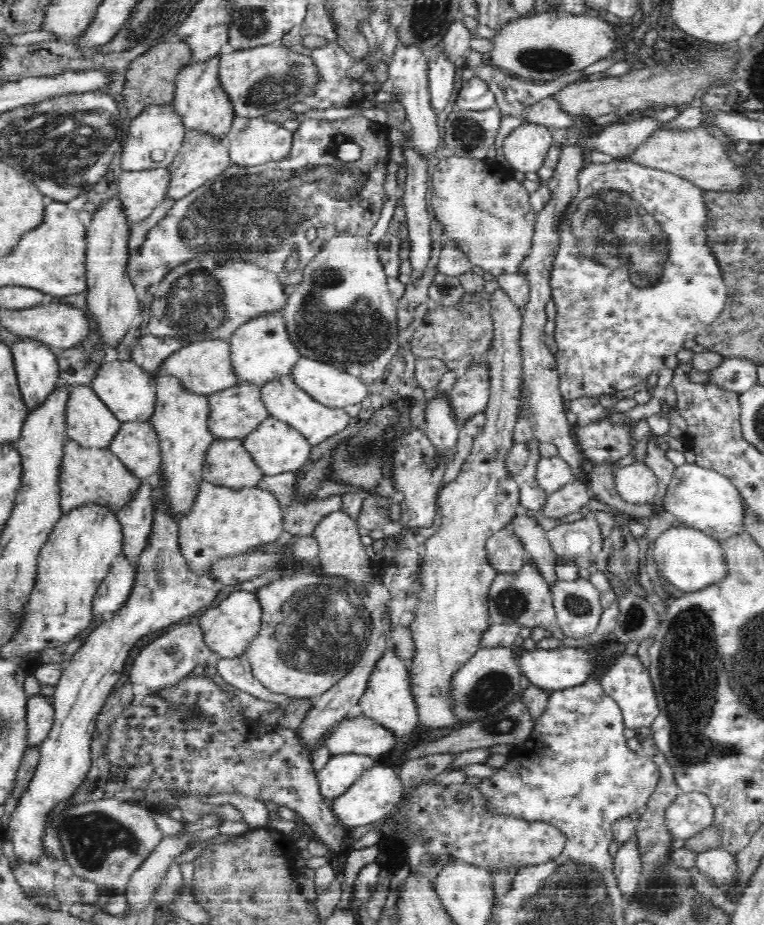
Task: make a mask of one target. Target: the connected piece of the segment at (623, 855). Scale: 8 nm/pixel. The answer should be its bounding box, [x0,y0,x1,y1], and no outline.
[614,836,641,894]

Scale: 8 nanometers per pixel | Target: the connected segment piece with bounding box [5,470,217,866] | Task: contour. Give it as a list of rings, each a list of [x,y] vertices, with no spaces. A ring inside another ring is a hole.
[[[160,470],[158,474],[151,479],[154,488],[158,489],[158,495],[155,495],[154,518],[151,524],[150,532],[147,534],[146,546],[139,552],[135,561],[135,578],[130,594],[126,600],[118,606],[118,610],[105,617],[105,621],[98,624],[94,630],[88,634],[87,639],[72,658],[67,662],[63,670],[62,677],[57,683],[54,694],[55,719],[46,739],[41,743],[41,757],[30,778],[26,784],[26,792],[18,799],[18,804],[14,806],[8,814],[7,839],[14,846],[14,856],[18,864],[38,864],[46,856],[44,837],[49,834],[50,820],[53,814],[64,808],[64,802],[68,802],[80,790],[82,783],[88,776],[90,760],[90,744],[92,734],[94,733],[94,722],[100,714],[102,706],[106,703],[107,697],[116,685],[124,672],[126,660],[130,656],[130,650],[142,640],[144,636],[162,630],[165,626],[170,626],[183,618],[194,615],[198,610],[215,604],[217,600],[216,588],[208,576],[198,576],[190,572],[182,558],[182,553],[178,546],[179,538],[179,515],[176,508],[173,508],[172,496],[169,496],[169,482],[166,481],[164,471]]]

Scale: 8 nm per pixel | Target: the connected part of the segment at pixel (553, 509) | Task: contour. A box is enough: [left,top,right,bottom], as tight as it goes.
[541,477,591,520]

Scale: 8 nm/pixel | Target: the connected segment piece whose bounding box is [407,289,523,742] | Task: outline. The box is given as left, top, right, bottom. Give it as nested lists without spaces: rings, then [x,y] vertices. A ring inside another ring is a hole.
[[[498,289],[491,294],[493,305],[493,336],[486,348],[486,361],[490,367],[491,395],[485,408],[487,419],[482,432],[476,437],[472,450],[462,465],[460,473],[448,484],[439,489],[436,498],[437,524],[436,532],[430,538],[419,540],[418,568],[416,580],[418,591],[415,592],[414,619],[409,626],[416,651],[410,670],[407,670],[408,684],[415,708],[419,715],[418,731],[424,741],[444,740],[454,734],[464,724],[458,717],[457,682],[458,672],[476,654],[482,639],[492,624],[489,609],[489,592],[494,579],[499,573],[489,563],[487,540],[501,528],[506,527],[512,517],[521,508],[520,489],[515,480],[507,478],[504,456],[512,446],[512,436],[518,424],[518,388],[523,368],[521,334],[523,311],[504,291]]]

